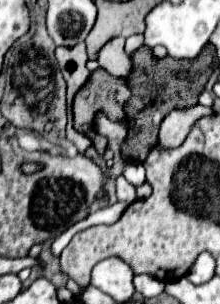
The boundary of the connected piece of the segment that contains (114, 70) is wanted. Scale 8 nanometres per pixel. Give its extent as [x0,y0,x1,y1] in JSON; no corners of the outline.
[97,37,133,79]

